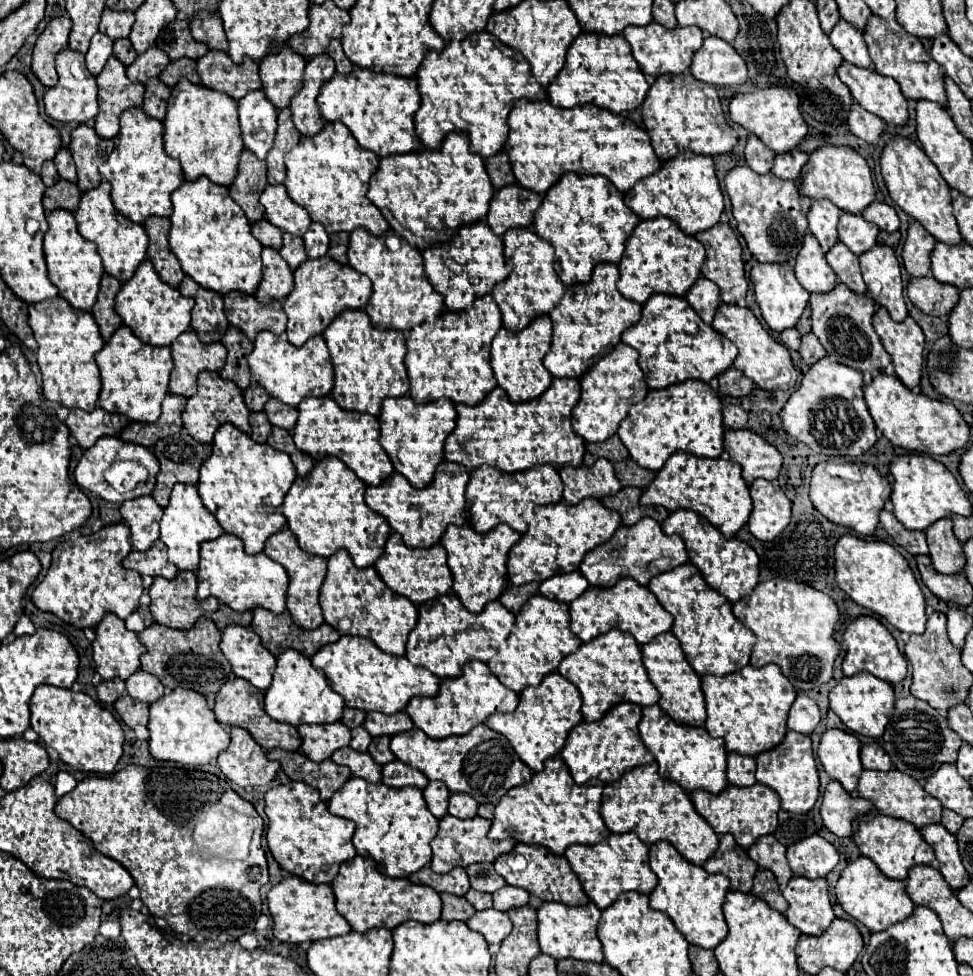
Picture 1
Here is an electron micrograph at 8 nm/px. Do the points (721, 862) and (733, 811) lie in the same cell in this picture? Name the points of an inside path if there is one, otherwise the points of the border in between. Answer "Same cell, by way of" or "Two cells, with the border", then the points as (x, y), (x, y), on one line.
Two cells, with the border (719, 836), (725, 834), (732, 834), (734, 836), (734, 839), (736, 840), (736, 843), (740, 847), (742, 847), (742, 849), (747, 850)

